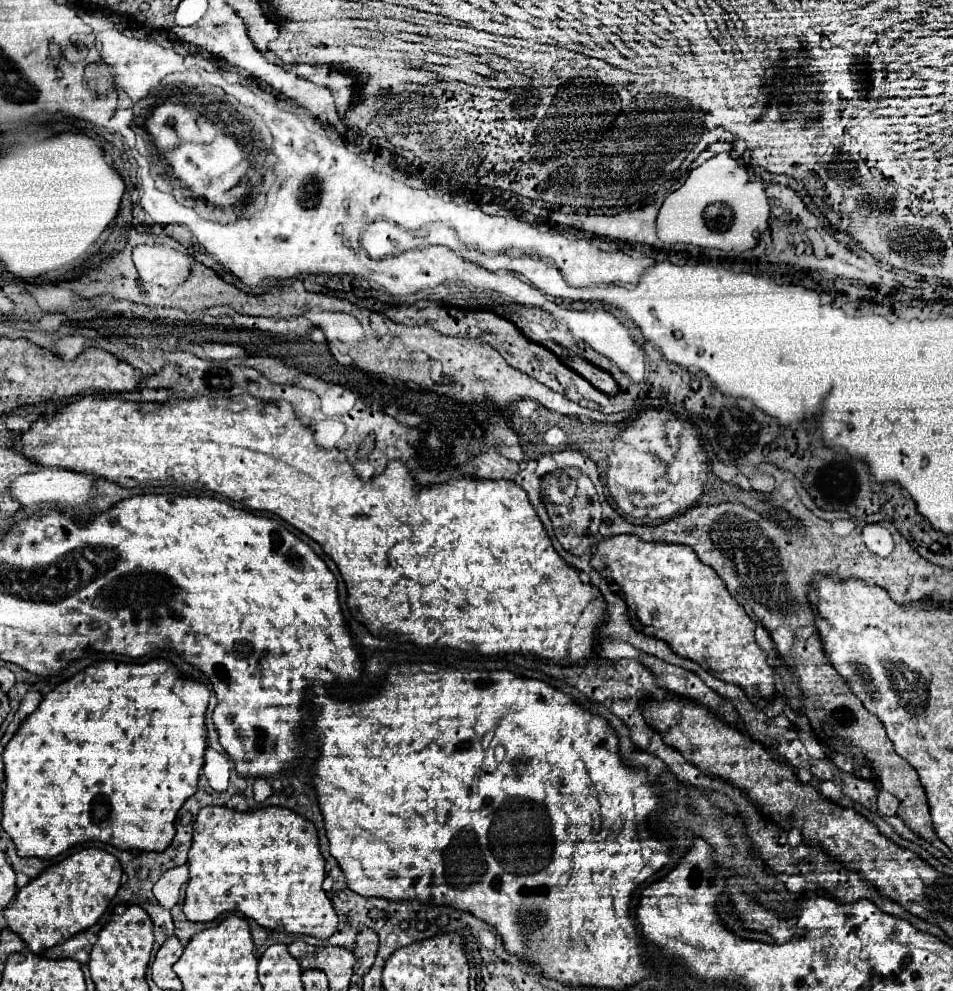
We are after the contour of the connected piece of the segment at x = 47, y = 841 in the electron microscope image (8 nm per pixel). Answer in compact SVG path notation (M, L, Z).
M152 659L148 663L118 663L118 661L98 661L74 677L62 681L52 689L38 705L38 709L26 717L18 727L14 737L4 749L4 775L6 791L2 805L2 829L12 837L20 857L40 857L52 859L76 843L82 841L104 841L116 845L118 849L142 849L142 851L164 851L174 837L174 819L178 809L188 797L198 789L198 777L204 763L206 751L206 723L204 713L208 709L210 691L198 679L184 677L176 665L166 659Z

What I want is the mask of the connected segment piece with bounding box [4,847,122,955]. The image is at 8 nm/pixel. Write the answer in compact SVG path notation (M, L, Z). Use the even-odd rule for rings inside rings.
M98 847L80 849L20 887L14 901L4 909L6 923L26 941L32 953L40 955L44 949L92 927L116 895L120 879L122 867L112 853Z

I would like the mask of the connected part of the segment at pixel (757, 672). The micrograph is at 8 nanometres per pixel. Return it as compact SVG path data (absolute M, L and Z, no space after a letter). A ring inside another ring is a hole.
M616 535L610 539L600 539L596 553L592 557L592 567L606 579L620 585L624 599L630 607L632 621L646 627L644 633L658 637L676 651L680 657L688 657L700 663L706 671L714 673L722 681L742 687L746 697L764 697L774 695L774 671L766 663L766 653L754 641L754 621L746 611L732 599L724 581L716 571L704 565L696 553L686 545L666 545L666 543L648 543L636 535Z

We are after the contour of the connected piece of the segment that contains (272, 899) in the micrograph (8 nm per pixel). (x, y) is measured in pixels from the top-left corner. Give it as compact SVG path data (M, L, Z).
M202 807L194 821L192 847L188 851L190 881L184 897L184 915L188 921L214 921L226 911L240 911L264 929L302 933L316 939L328 939L338 927L338 915L322 883L326 879L326 861L320 853L318 833L312 821L284 807L264 807L258 811L234 811L230 807Z

